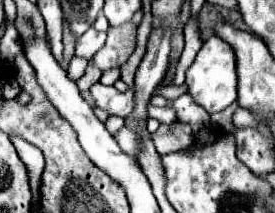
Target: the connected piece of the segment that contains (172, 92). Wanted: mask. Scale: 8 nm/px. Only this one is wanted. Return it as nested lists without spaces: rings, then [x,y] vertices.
[[[168,85],[168,87],[158,87],[155,89],[154,95],[161,95],[166,97],[168,101],[174,101],[176,97],[180,97],[186,89],[184,87],[174,87],[174,85]]]

